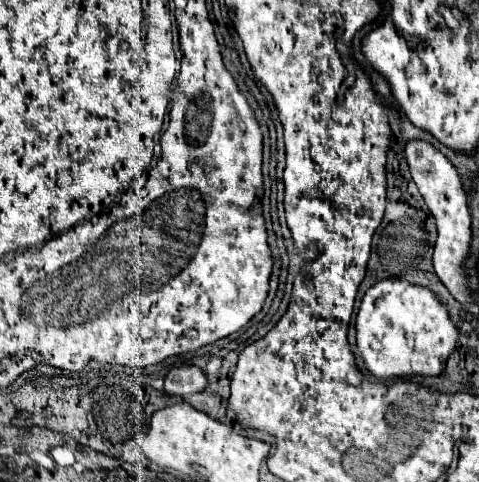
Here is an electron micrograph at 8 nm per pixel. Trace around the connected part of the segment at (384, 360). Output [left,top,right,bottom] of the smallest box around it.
[358,278,458,378]

